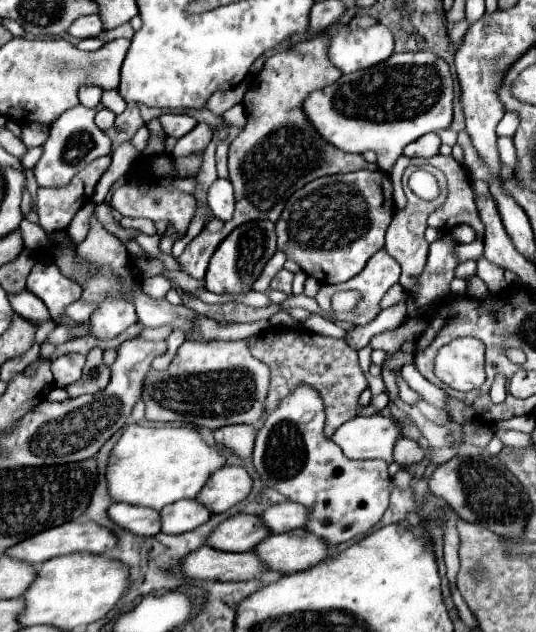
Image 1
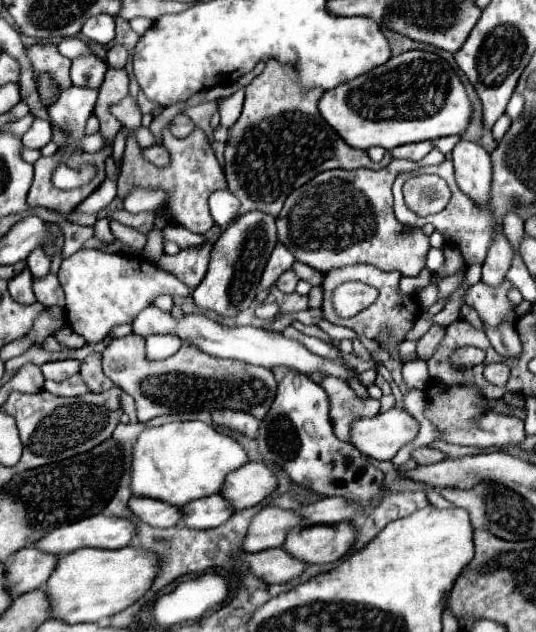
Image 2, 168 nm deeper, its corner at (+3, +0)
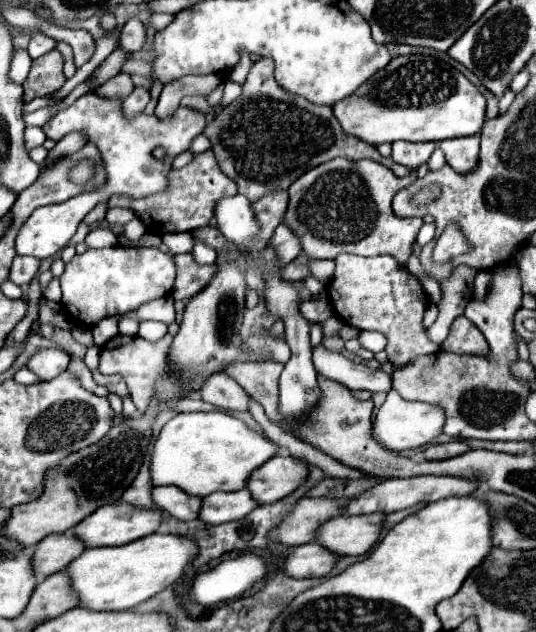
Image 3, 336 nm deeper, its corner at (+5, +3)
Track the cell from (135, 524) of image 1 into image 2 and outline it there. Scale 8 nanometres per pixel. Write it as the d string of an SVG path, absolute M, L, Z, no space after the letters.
M132 497L128 501L130 511L150 527L170 527L180 521L180 507L162 505L162 501L150 501L146 497Z

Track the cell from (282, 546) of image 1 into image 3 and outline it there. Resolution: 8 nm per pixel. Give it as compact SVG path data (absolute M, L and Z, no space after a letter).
M386 514L338 516L318 530L318 542L340 556L362 556L378 542Z

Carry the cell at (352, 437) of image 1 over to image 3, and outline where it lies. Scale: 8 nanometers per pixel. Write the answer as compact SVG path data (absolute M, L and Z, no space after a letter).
M390 390L386 396L386 402L380 406L376 420L374 420L374 438L386 446L392 452L400 452L400 450L410 450L410 448L420 448L430 444L434 438L438 438L442 434L444 428L444 410L440 406L432 406L432 404L424 404L424 402L408 402L404 398L400 398L400 394L396 394L396 390Z

